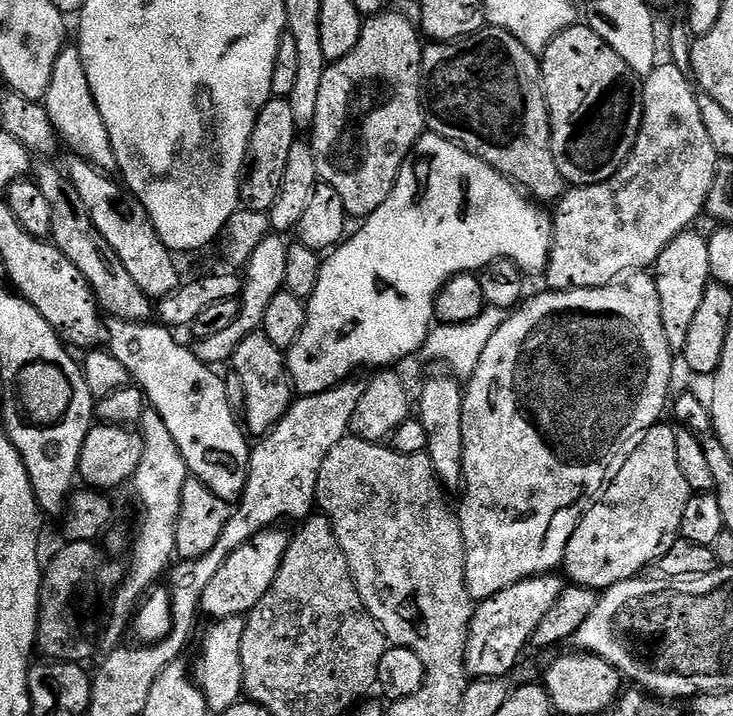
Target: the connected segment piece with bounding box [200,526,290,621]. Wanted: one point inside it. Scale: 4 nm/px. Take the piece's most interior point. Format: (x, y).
(245, 576)

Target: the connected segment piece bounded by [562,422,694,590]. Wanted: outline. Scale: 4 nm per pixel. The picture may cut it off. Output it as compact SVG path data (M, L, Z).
M667 422L650 426L650 430L646 430L642 439L634 445L634 450L630 450L619 468L611 473L598 502L585 512L566 546L562 572L573 585L603 590L613 588L618 582L637 579L647 564L655 565L662 554L666 554L666 550L681 539L682 514L686 511L686 502L694 493L686 478L682 478L682 470L678 466L676 434L677 429L671 428Z

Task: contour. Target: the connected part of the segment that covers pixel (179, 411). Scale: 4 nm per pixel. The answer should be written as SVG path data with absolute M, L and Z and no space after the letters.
M112 318L106 324L106 348L114 358L118 358L118 362L122 362L129 377L144 393L147 403L166 422L171 437L181 450L189 473L204 483L214 494L218 494L218 498L229 502L239 501L248 481L249 437L238 419L237 409L227 400L223 375L215 367L203 364L189 345L187 348L186 345L179 344L171 335L175 336L167 327L156 322Z

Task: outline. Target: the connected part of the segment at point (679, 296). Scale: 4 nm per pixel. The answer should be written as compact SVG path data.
M689 230L674 237L656 259L654 279L662 310L662 330L666 330L666 342L672 347L673 353L683 353L686 334L690 334L690 325L698 314L702 294L706 294L706 286L712 280L707 239L703 235L700 237L696 230Z

